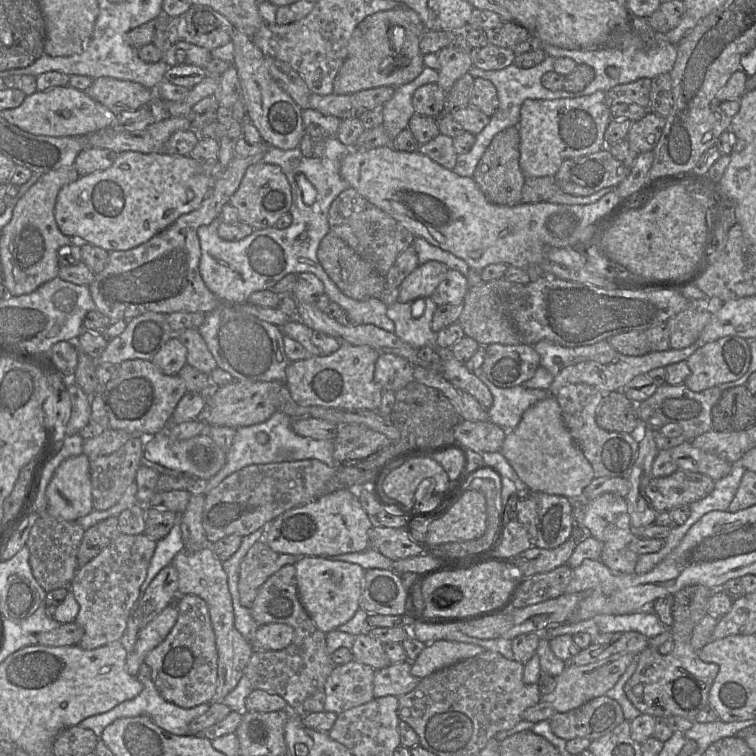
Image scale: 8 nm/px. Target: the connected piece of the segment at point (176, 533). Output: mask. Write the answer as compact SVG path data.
M179 515L178 521L171 528L170 532L163 539L156 541L155 552L151 558L147 575L140 587L140 597L154 579L154 577L166 566L169 566L180 551L185 548L180 528Z

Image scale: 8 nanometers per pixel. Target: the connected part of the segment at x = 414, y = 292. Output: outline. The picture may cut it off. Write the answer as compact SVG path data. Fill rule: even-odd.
M438 261L419 264L398 286L397 302L406 303L430 297L445 278L448 267Z

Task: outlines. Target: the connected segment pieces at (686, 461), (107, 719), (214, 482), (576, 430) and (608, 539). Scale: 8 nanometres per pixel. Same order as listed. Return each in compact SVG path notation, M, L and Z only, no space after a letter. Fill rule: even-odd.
M690 441L670 449L670 455L677 469L700 473L720 480L732 470L732 464L724 459L692 446Z
M142 663L140 665L140 668L136 677L143 685L143 689L138 696L136 696L135 698L131 700L127 700L118 704L117 706L115 706L113 709L111 709L108 712L85 718L79 723L78 726L80 728L92 730L95 733L95 735L98 736L98 738L100 739L104 729L119 718L147 716L158 727L160 727L161 729L171 734L190 735L190 732L189 732L190 722L193 719L203 715L209 709L210 703L201 704L190 709L185 709L163 699L160 693L158 692L155 684L151 680L150 669L145 663Z
M277 410L262 423L237 428L231 447L227 452L225 465L215 476L200 484L200 491L206 495L226 477L249 465L315 459L325 463L329 467L336 468L338 464L333 458L333 442L331 440L315 440L297 435L292 429L293 421L292 417ZM260 432L268 435L268 441L265 444L260 444L256 439L257 434Z
M577 383L560 388L555 395L565 426L583 455L591 464L595 477L625 477L637 454L638 443L631 434L606 431L595 421L595 411L604 393L594 386Z
M604 493L585 508L582 526L588 534L599 540L602 545L600 561L614 572L631 574L639 555L629 549L629 544L634 538L634 529L630 525L627 503L624 497L612 493Z

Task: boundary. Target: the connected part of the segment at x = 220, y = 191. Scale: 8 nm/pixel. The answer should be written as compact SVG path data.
M262 141L254 145L251 155L244 158L234 157L224 170L221 170L219 166L219 175L213 183L211 192L208 193L197 209L179 216L166 229L135 248L109 252L109 259L105 268L100 273L95 274L92 283L89 285L96 309L112 321L128 321L148 312L163 314L202 312L207 314L219 306L220 300L207 288L199 272L201 248L197 229L202 225L210 224L215 218L220 217L222 206L229 202L230 197L237 190L246 169L250 165L263 160L267 147L268 145Z

